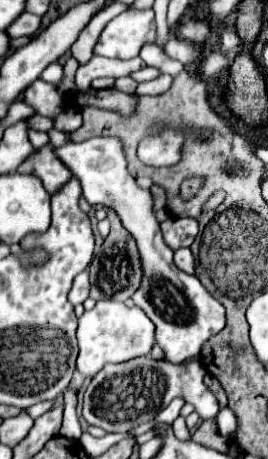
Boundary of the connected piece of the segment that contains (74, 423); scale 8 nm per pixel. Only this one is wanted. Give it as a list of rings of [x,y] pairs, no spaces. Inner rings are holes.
[[[66,389],[62,397],[64,397],[64,421],[60,427],[60,435],[66,439],[78,441],[82,435],[82,429],[76,415],[76,389]]]

